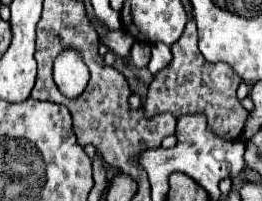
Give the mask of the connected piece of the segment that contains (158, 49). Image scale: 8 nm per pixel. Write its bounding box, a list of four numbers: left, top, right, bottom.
[148,43,172,75]

